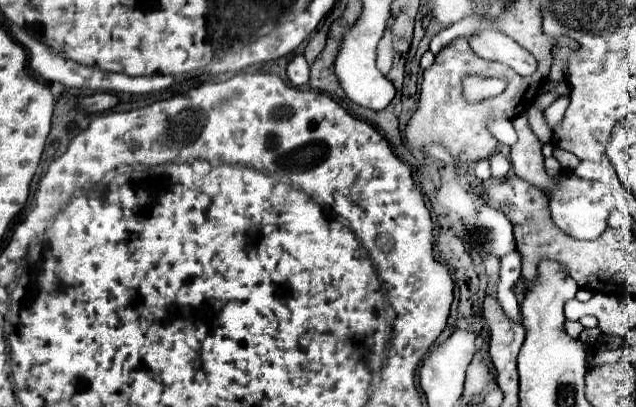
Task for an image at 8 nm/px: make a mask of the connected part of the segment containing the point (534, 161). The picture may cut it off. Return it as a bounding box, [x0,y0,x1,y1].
[512,115,556,191]

